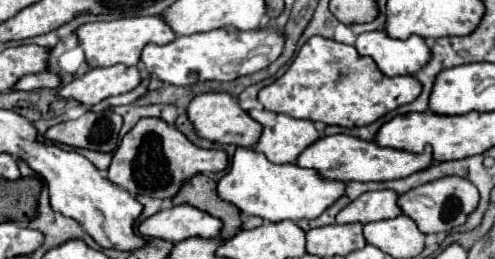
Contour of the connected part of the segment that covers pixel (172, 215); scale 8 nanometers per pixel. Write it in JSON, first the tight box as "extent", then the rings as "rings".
{"extent":[139,205,223,243],"rings":[[[175,205],[159,211],[139,225],[143,237],[159,237],[179,243],[189,237],[217,237],[223,223],[191,205]]]}

